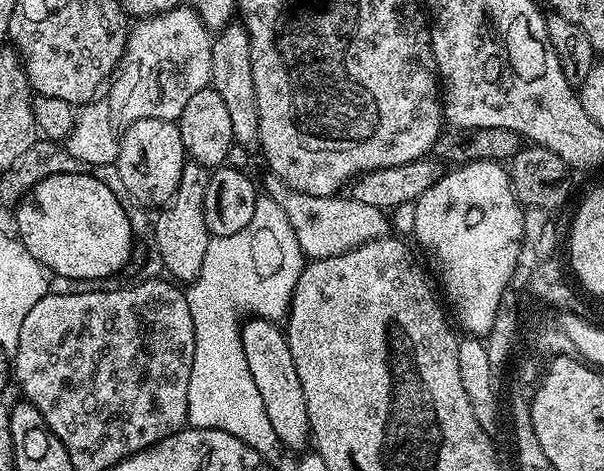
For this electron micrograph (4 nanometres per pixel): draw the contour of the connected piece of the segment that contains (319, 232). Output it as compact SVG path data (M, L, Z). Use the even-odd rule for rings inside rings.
M271 174L265 176L264 184L262 180L262 188L263 191L264 188L268 191L265 192L267 199L278 202L278 206L282 206L282 214L286 214L286 218L290 218L290 230L294 230L294 238L298 238L298 246L303 250L305 257L309 261L334 258L338 254L349 252L352 248L362 246L366 242L381 240L383 236L389 235L390 216L383 208L366 206L366 202L358 202L348 194L337 194L334 196L302 194L290 186L286 186L286 182L282 182L282 178Z

